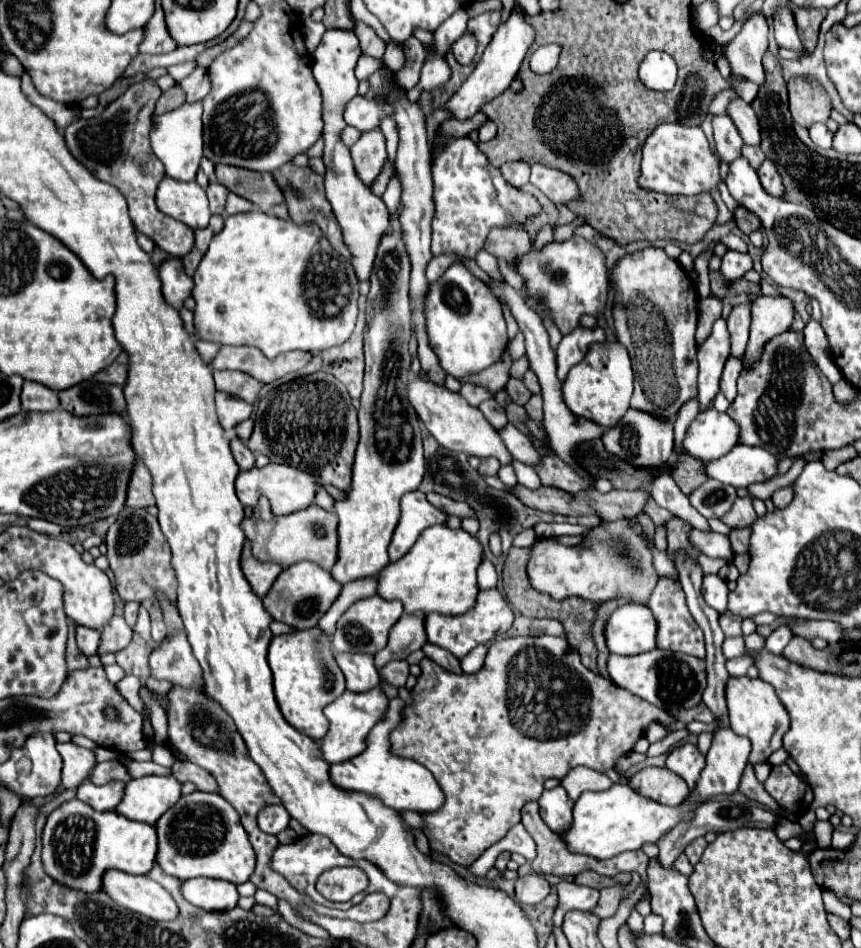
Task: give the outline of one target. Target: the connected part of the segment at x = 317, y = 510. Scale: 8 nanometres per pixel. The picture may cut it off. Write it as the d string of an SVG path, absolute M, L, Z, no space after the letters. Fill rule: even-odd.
M261 497L257 507L253 507L253 515L241 521L241 529L251 543L253 557L259 557L259 561L279 563L281 567L289 567L299 561L311 561L323 569L331 569L337 559L337 515L317 505L291 515L275 517L269 501Z

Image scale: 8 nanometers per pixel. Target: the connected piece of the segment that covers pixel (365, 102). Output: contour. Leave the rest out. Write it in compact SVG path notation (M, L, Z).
M353 97L345 105L345 123L351 127L357 127L359 131L369 131L379 127L379 121L393 113L393 107L387 103L379 105L375 99L367 97Z

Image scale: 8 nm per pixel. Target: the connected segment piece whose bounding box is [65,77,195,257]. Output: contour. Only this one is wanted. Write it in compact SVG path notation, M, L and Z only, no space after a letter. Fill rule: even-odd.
M145 77L143 81L133 83L119 99L109 103L99 117L73 121L65 129L65 143L81 165L93 169L97 179L117 187L125 195L129 203L129 215L137 231L153 239L159 249L183 257L195 245L195 231L161 213L155 203L155 191L165 177L163 163L153 153L149 141L149 131L153 127L153 107L159 97L159 85L151 77Z

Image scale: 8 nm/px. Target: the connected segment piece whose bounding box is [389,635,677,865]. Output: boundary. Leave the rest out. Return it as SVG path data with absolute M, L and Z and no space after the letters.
M549 635L495 641L489 647L485 665L473 675L455 675L427 657L419 665L421 675L411 689L411 705L405 705L401 723L391 731L389 741L393 755L413 759L427 767L445 793L445 801L437 811L421 815L423 833L433 851L447 855L459 865L471 865L485 849L503 839L505 833L521 821L519 813L525 801L537 801L543 793L545 779L563 779L579 765L595 771L613 769L619 757L633 751L651 723L669 725L677 721L669 711L589 671L567 641Z

